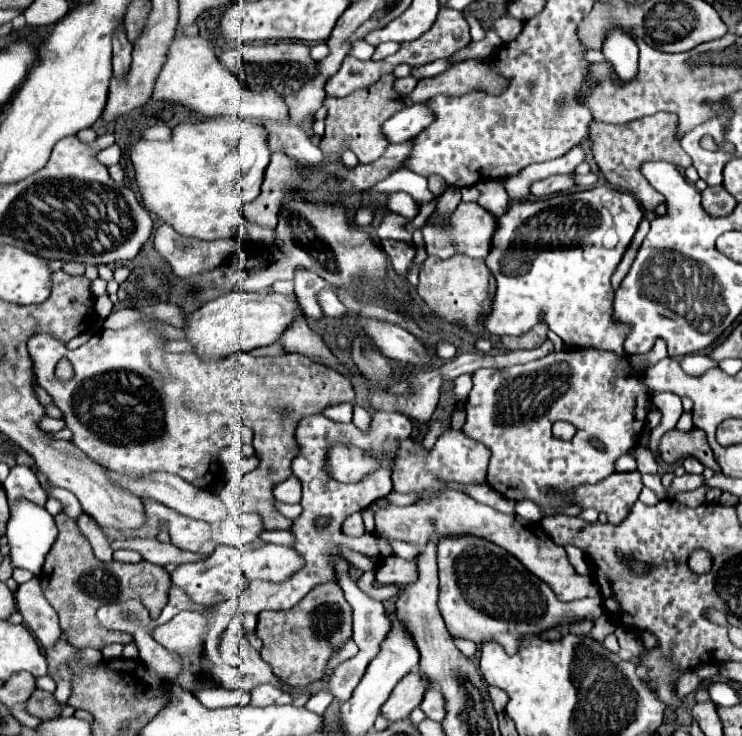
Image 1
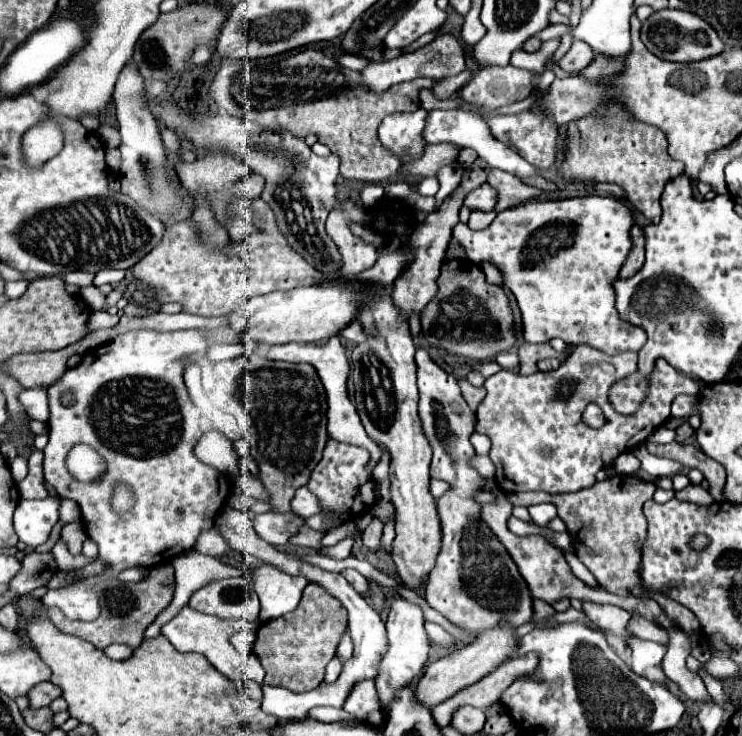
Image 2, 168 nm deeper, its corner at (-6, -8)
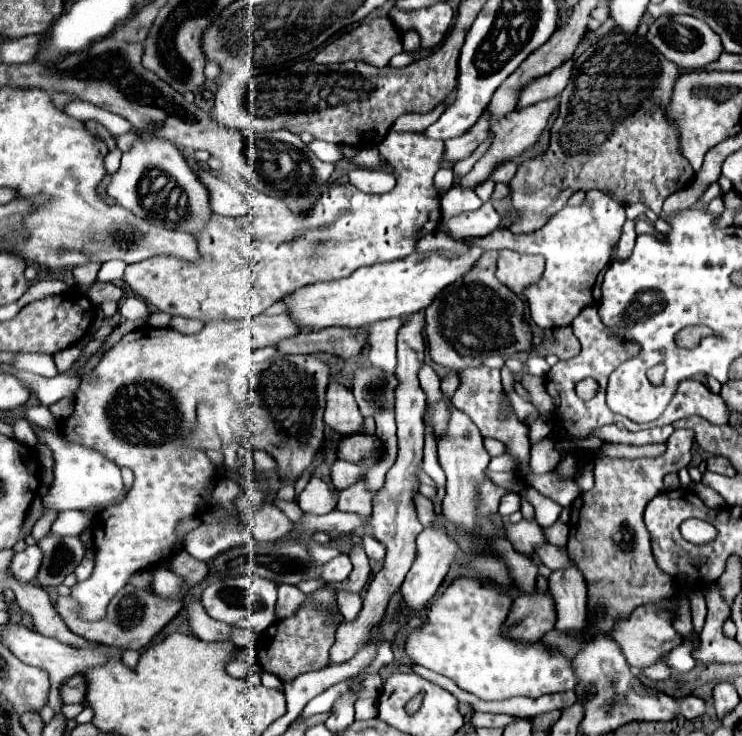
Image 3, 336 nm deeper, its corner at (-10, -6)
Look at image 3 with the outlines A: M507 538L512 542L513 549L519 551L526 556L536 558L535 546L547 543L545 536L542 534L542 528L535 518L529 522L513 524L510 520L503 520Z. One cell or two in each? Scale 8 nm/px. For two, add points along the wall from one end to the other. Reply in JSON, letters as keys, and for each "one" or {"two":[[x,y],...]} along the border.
{"A":"one"}

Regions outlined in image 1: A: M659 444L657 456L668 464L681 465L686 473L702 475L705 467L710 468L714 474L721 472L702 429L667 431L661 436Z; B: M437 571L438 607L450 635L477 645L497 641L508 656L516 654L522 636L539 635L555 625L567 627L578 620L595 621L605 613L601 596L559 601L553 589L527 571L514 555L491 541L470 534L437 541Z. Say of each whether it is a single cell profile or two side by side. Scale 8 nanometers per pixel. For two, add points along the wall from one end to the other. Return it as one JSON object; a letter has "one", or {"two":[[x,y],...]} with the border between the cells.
{"A":{"two":[[680,464],[686,456],[693,456],[704,467]]},"B":"one"}

